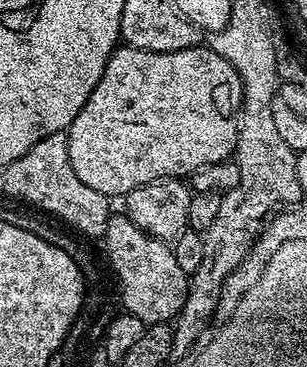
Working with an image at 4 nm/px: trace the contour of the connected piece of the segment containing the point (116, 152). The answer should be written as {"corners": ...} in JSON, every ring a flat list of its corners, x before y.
{"corners":[[122,44,115,49,114,55,108,60,108,64,104,68,104,76,100,76,100,84,96,84,96,88,92,88,92,96,88,96,88,104,84,104,84,108,80,108,76,120,72,120,66,134,68,160,72,160,72,169,76,172,76,176,80,176,80,180,84,180,84,184,88,184,88,188,96,188,96,192,107,196,115,196,114,194,124,196,152,180,182,178,191,174,196,168,204,168,217,162,227,161,235,153,238,145,238,111,241,108,242,81,236,68,232,68,232,64,228,64,228,60,224,60,224,56,220,56,215,50,210,49,209,45,189,46,180,52,148,52]]}

